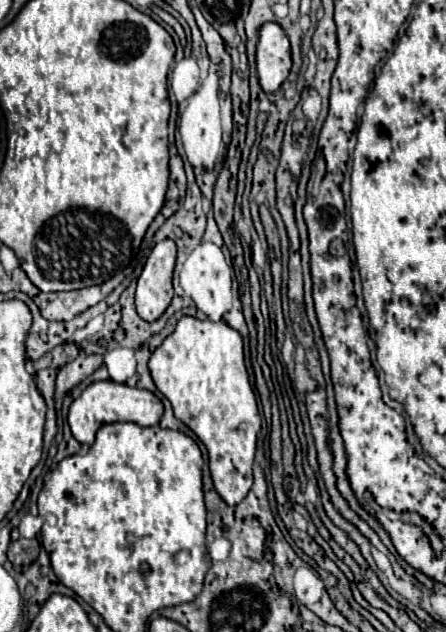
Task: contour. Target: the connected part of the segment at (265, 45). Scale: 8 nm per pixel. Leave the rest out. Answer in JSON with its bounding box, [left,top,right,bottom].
[256,22,292,92]

